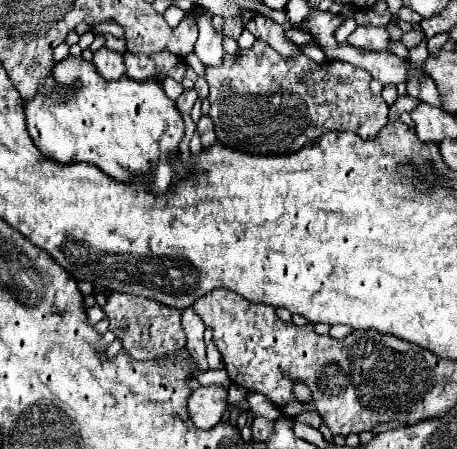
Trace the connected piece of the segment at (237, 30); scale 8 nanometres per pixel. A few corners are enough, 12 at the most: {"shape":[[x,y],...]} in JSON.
{"shape":[[227,17],[223,33],[237,39],[243,31],[241,17]]}

